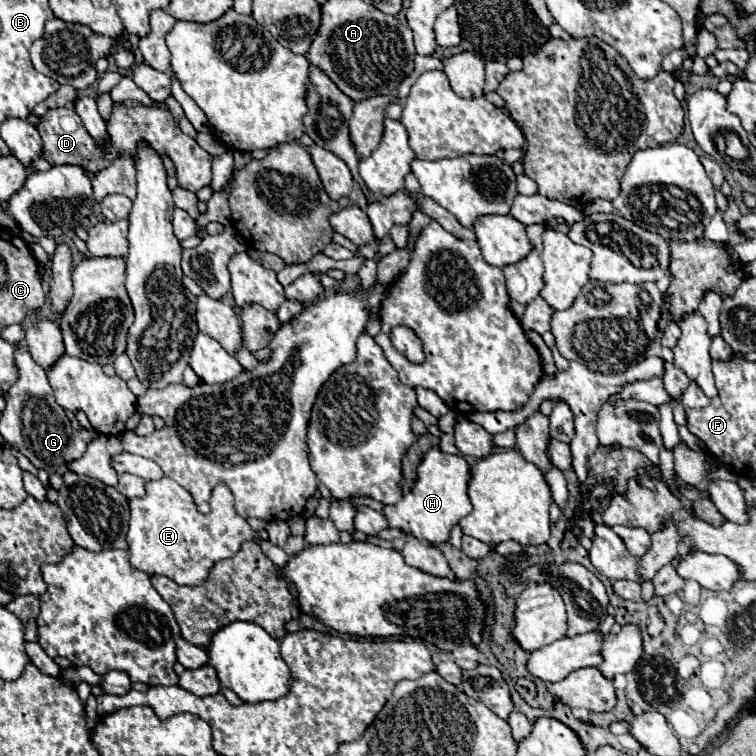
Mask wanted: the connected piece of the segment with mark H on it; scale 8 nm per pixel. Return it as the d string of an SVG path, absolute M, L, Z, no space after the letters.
M432 448L422 464L418 466L418 480L414 488L404 494L404 498L384 508L384 516L388 518L390 528L400 528L406 534L416 536L418 540L428 540L432 544L446 542L450 538L450 530L464 516L472 512L472 504L468 498L468 482L472 478L472 466L460 454L446 454L440 448Z

